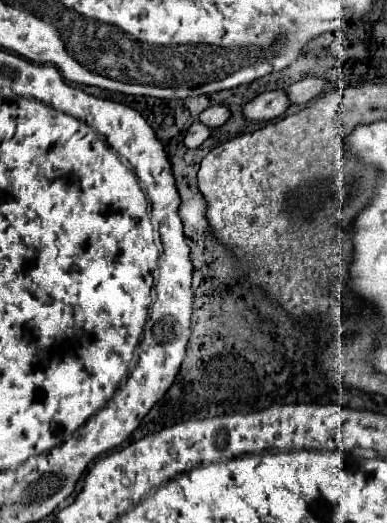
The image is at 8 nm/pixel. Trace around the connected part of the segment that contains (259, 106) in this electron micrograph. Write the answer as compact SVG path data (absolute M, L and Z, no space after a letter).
M273 90L273 92L263 92L255 100L251 100L243 108L243 114L245 118L251 118L251 120L271 120L285 114L289 106L291 102L285 90Z

